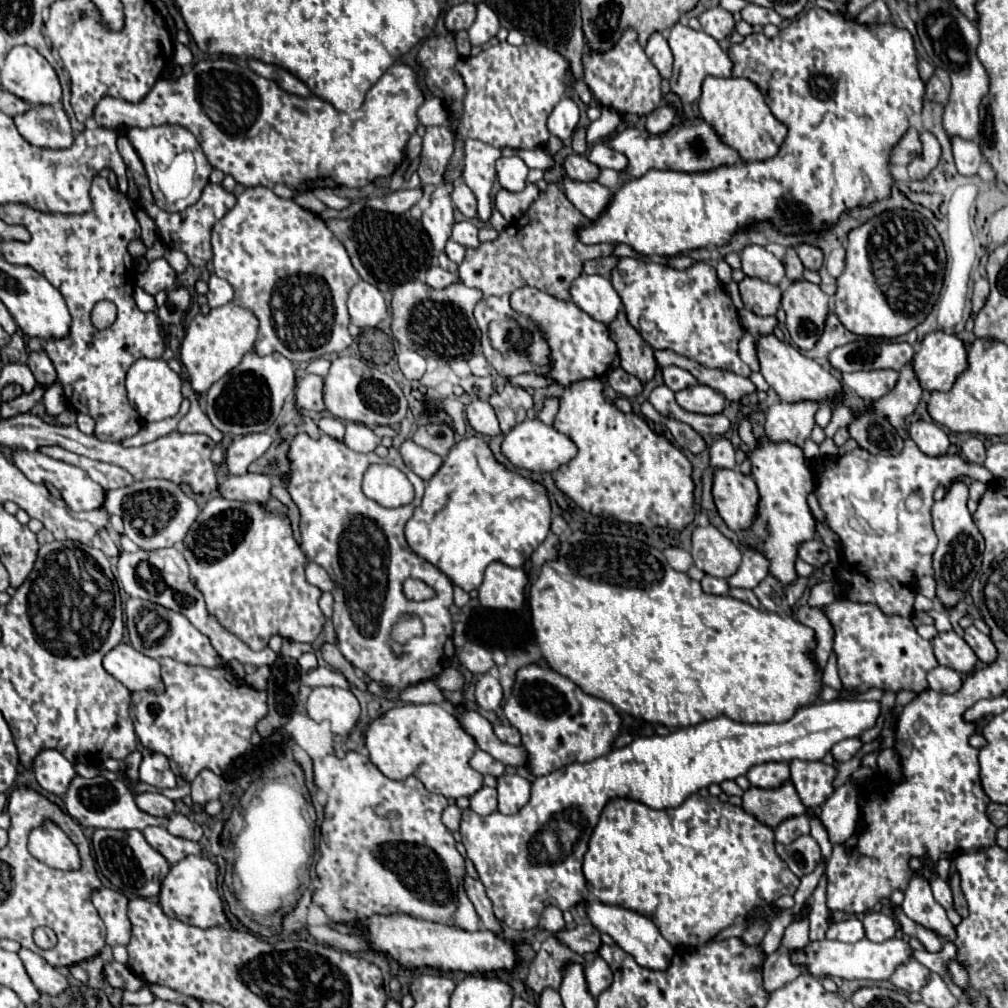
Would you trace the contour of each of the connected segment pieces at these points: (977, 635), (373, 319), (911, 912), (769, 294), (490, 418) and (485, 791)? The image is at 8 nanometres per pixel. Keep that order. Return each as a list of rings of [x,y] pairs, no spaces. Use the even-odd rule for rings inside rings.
[[[974,626],[966,628],[966,630],[964,630],[964,640],[966,640],[966,644],[974,650],[974,654],[976,654],[976,658],[978,658],[980,662],[992,664],[992,662],[996,660],[998,652],[996,652],[996,648],[994,648],[990,636],[982,634],[978,628],[974,628]]]
[[[360,280],[350,290],[348,312],[358,328],[374,328],[386,318],[386,302],[378,288]]]
[[[918,858],[910,860],[910,868],[914,870],[912,882],[908,884],[904,892],[904,902],[902,902],[902,912],[914,920],[916,924],[930,928],[936,932],[942,940],[954,940],[956,932],[952,922],[946,916],[946,910],[934,900],[930,882],[922,876],[922,862]]]
[[[744,278],[740,282],[740,296],[744,306],[758,316],[774,316],[782,302],[782,290],[758,278]]]
[[[474,400],[468,408],[466,408],[466,416],[468,416],[468,424],[482,436],[498,436],[500,434],[500,426],[496,420],[496,414],[492,410],[492,406],[488,402],[482,400]]]
[[[482,786],[472,798],[470,798],[470,808],[480,814],[480,816],[488,816],[492,812],[498,810],[498,802],[496,802],[496,788],[488,788]]]

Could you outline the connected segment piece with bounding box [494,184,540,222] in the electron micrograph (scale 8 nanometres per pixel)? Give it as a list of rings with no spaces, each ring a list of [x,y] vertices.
[[[528,184],[522,192],[500,190],[496,194],[494,204],[508,222],[514,222],[530,208],[530,204],[534,202],[534,198],[538,198],[538,194],[540,194],[540,190],[538,190],[536,184]]]

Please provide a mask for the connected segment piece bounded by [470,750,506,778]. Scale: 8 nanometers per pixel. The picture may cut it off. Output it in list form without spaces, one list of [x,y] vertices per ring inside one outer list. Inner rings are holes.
[[[476,750],[474,752],[474,756],[472,756],[472,760],[470,760],[470,766],[474,768],[474,770],[478,770],[480,774],[492,774],[492,776],[496,776],[496,778],[500,778],[502,774],[504,774],[504,764],[502,762],[498,762],[498,760],[494,760],[488,752],[484,752],[484,750]]]

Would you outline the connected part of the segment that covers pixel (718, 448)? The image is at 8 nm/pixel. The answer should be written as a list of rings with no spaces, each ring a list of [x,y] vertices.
[[[718,438],[709,448],[710,466],[712,468],[732,468],[736,470],[736,460],[734,460],[734,446],[726,438]]]

